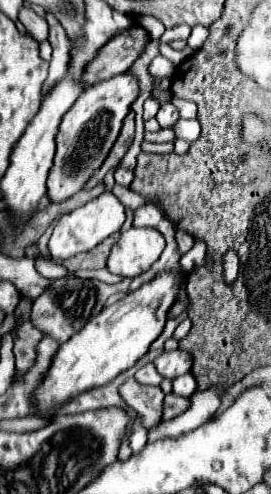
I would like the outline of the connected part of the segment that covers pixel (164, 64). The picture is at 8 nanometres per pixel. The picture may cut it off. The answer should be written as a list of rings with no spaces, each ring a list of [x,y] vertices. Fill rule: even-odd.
[[[159,55],[152,60],[152,64],[150,64],[150,74],[154,76],[154,78],[163,78],[168,75],[172,75],[175,71],[175,67],[173,64],[164,56]]]

